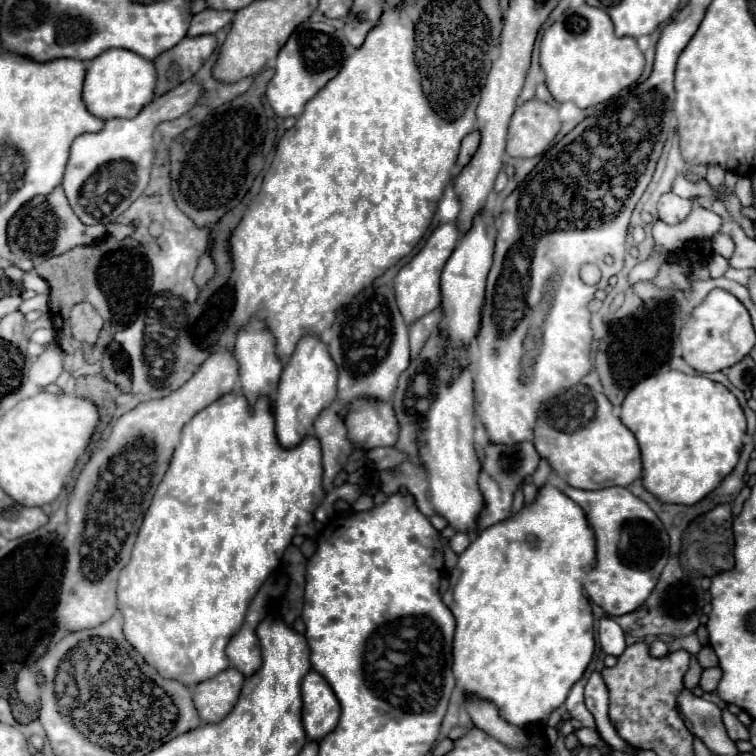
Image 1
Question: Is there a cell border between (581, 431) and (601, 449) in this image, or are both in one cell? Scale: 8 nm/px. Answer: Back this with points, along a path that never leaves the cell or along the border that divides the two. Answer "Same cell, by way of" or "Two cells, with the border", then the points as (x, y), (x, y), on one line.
Same cell, by way of (592, 438)

